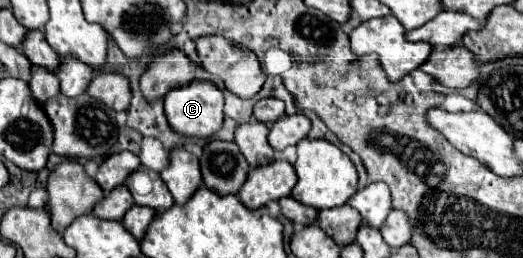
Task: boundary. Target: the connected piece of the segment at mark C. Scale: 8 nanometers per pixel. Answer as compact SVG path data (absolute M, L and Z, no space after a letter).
M192 80L186 86L174 88L164 96L164 112L170 122L170 126L184 136L198 136L198 138L208 138L214 132L222 128L222 106L224 106L224 96L216 88L214 82L208 80Z

